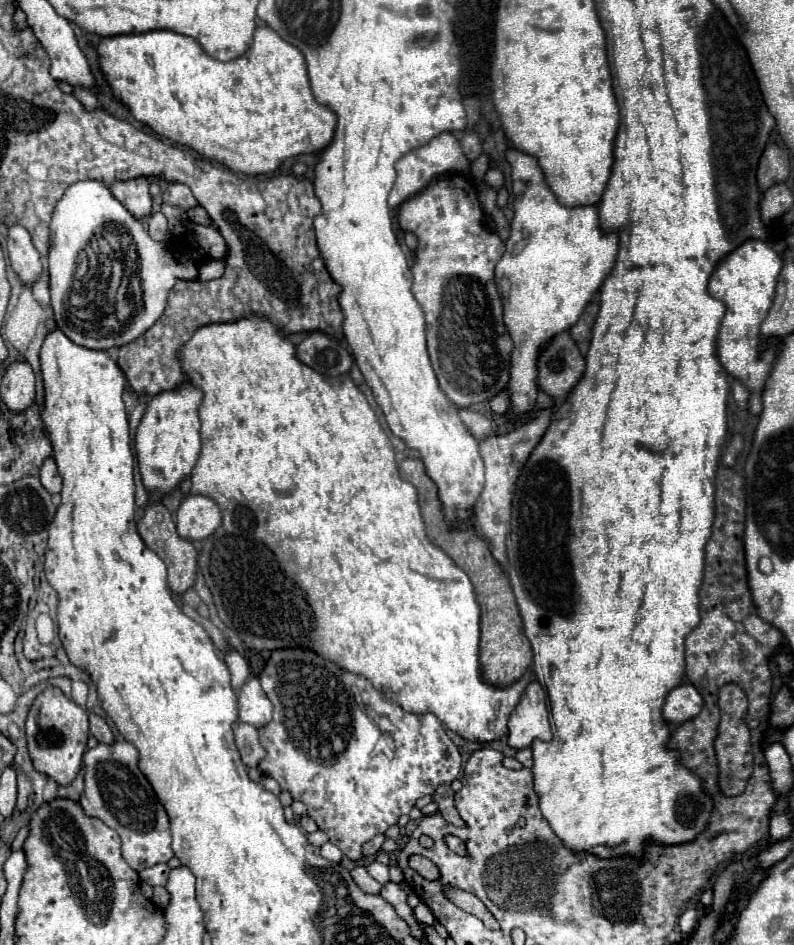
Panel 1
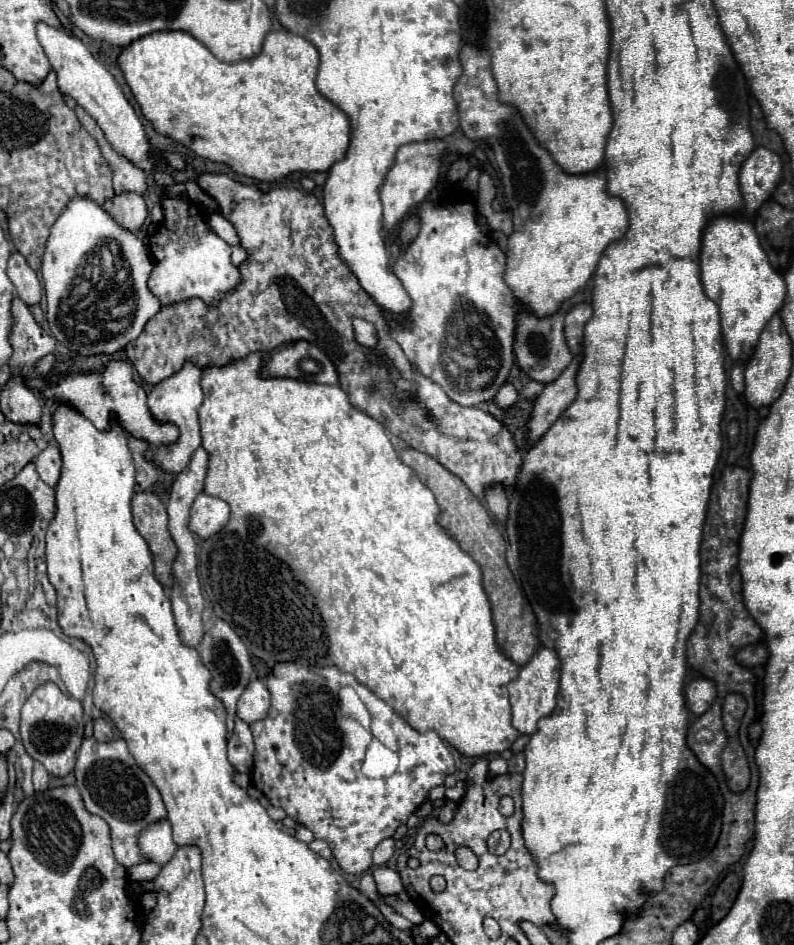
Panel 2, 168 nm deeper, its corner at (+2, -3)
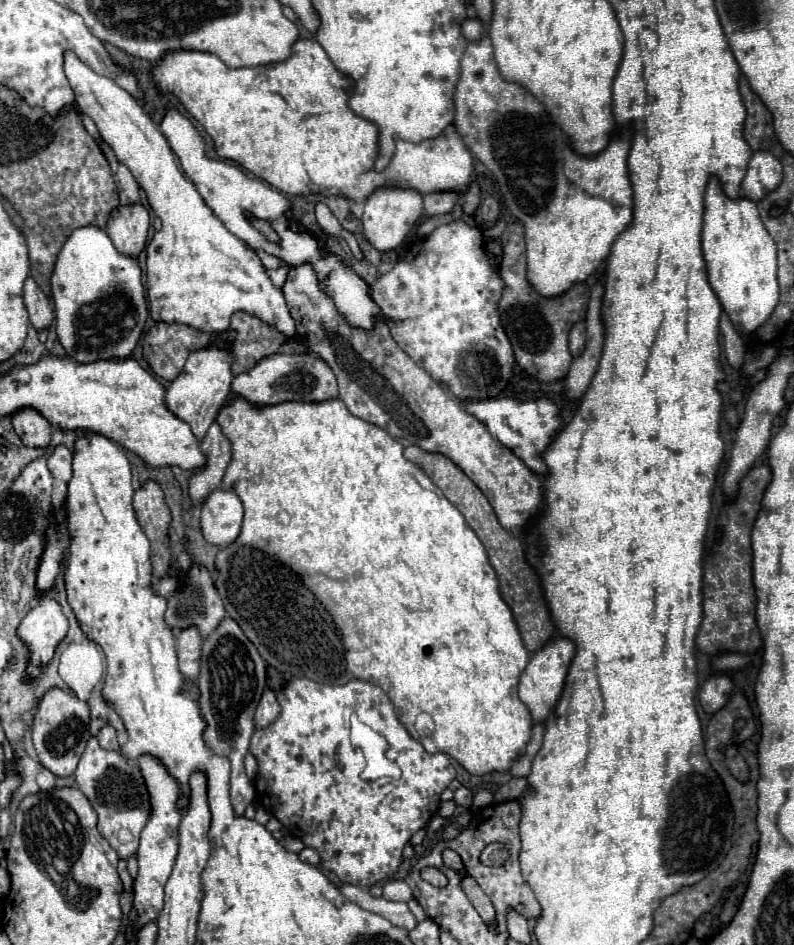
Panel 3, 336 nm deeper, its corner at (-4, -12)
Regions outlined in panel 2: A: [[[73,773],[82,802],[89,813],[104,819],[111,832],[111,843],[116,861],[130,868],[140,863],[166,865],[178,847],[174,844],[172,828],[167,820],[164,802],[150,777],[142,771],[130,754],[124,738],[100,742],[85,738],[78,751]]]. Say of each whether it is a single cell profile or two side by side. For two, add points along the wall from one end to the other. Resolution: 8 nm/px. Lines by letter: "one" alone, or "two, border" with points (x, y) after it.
A: two, border (166, 820), (150, 824), (139, 835), (139, 849), (150, 861)

